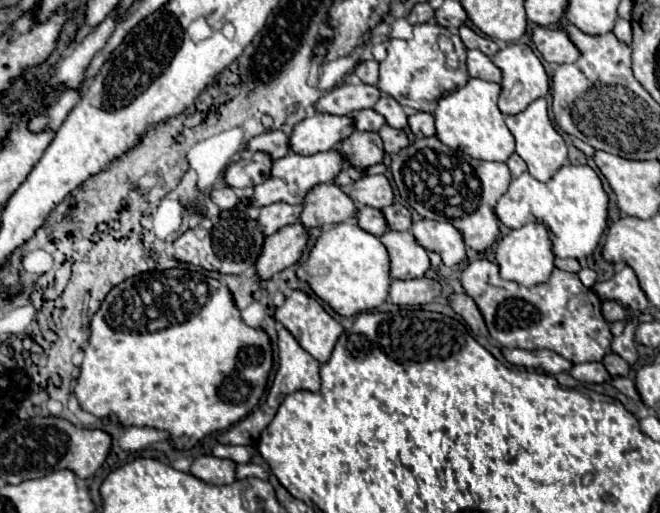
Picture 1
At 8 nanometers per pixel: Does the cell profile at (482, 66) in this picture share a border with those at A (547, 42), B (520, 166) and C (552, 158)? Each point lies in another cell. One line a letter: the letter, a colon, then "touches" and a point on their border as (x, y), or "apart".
A: apart
B: apart
C: apart

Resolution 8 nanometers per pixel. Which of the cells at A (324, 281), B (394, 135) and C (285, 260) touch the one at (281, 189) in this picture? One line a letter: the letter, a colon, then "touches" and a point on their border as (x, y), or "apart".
A: apart
B: apart
C: apart

